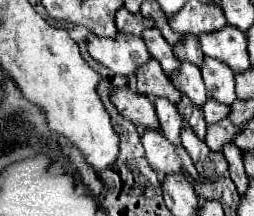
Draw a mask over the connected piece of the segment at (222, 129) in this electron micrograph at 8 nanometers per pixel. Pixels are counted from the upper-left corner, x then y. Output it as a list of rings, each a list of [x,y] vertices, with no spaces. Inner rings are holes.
[[[226,117],[226,119],[222,119],[222,121],[214,123],[214,125],[208,125],[208,131],[206,131],[206,139],[204,141],[206,141],[206,145],[210,149],[220,151],[224,143],[230,143],[232,141],[234,133],[238,133],[238,127],[232,121],[228,121],[228,117]]]

